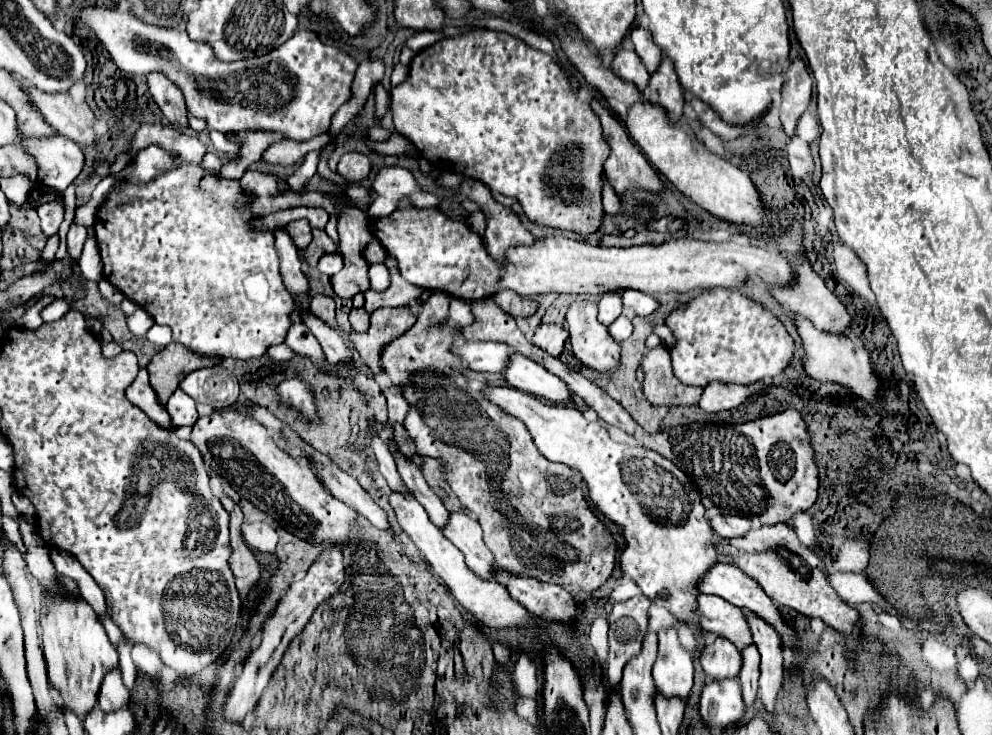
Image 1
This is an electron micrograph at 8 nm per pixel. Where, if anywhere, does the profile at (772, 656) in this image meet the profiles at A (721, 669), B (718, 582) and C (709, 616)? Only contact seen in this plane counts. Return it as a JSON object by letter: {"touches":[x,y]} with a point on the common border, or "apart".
{"A":"apart","B":{"touches":[762,618]},"C":{"touches":[748,626]}}

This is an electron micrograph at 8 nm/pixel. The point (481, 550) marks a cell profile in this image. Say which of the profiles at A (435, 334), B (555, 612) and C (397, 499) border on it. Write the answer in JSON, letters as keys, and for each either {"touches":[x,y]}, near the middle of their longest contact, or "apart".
{"A":{"touches":[482,536]},"B":{"touches":[491,571]},"C":{"touches":[463,557]}}

